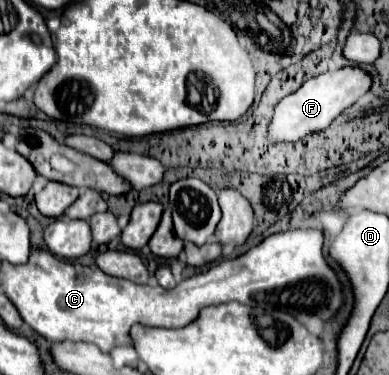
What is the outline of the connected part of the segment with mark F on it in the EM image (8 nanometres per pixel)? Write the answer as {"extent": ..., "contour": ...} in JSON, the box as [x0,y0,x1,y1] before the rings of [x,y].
{"extent":[269,66,373,142],"contour":[[[345,66],[339,70],[329,70],[321,76],[315,76],[311,80],[307,80],[297,92],[285,96],[277,108],[275,108],[275,116],[273,122],[269,126],[269,136],[271,140],[277,142],[295,142],[301,140],[303,136],[311,134],[311,132],[319,132],[329,128],[329,124],[349,106],[353,106],[373,84],[371,74],[367,74],[361,68],[353,68],[353,66]]]}

